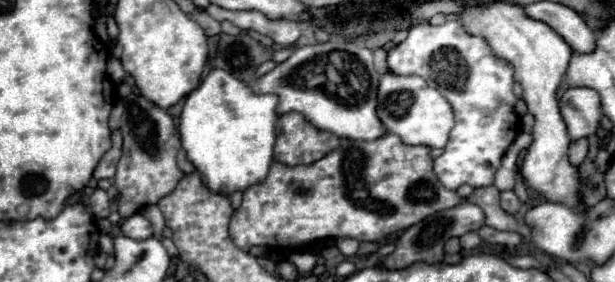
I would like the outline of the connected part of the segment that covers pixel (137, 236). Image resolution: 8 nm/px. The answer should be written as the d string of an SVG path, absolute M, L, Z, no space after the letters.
M134 214L134 216L126 218L120 228L122 228L124 236L134 238L134 240L144 240L144 238L152 236L152 226L142 214Z

